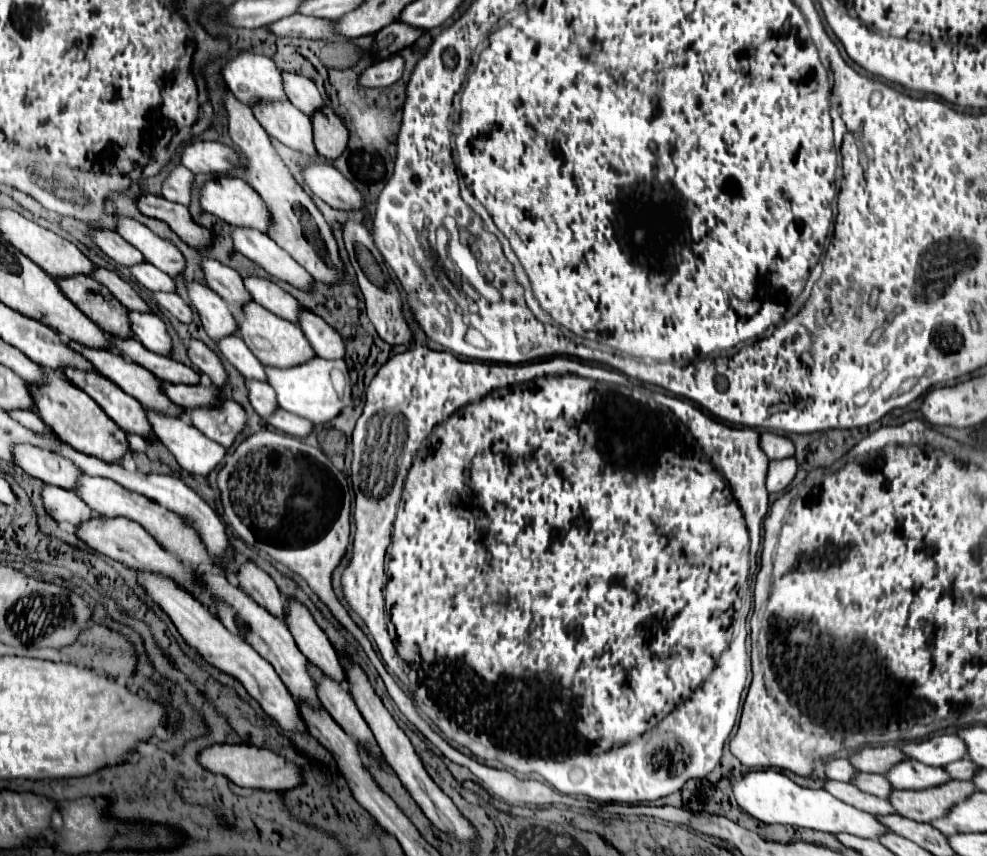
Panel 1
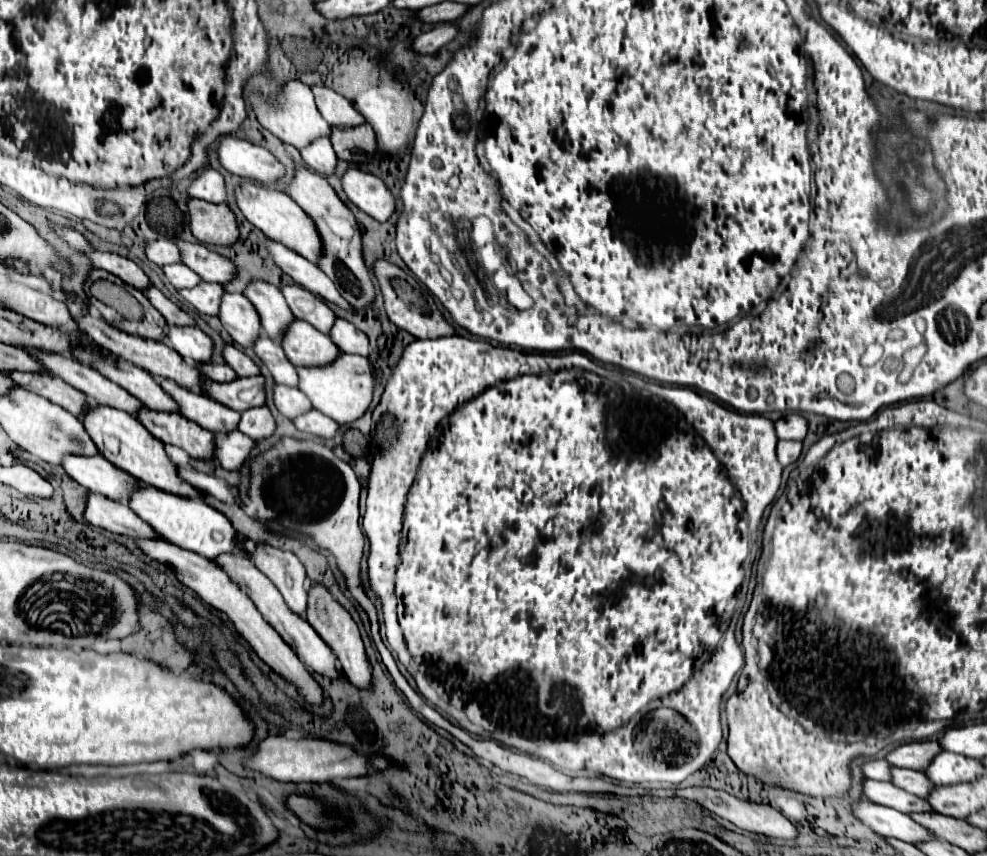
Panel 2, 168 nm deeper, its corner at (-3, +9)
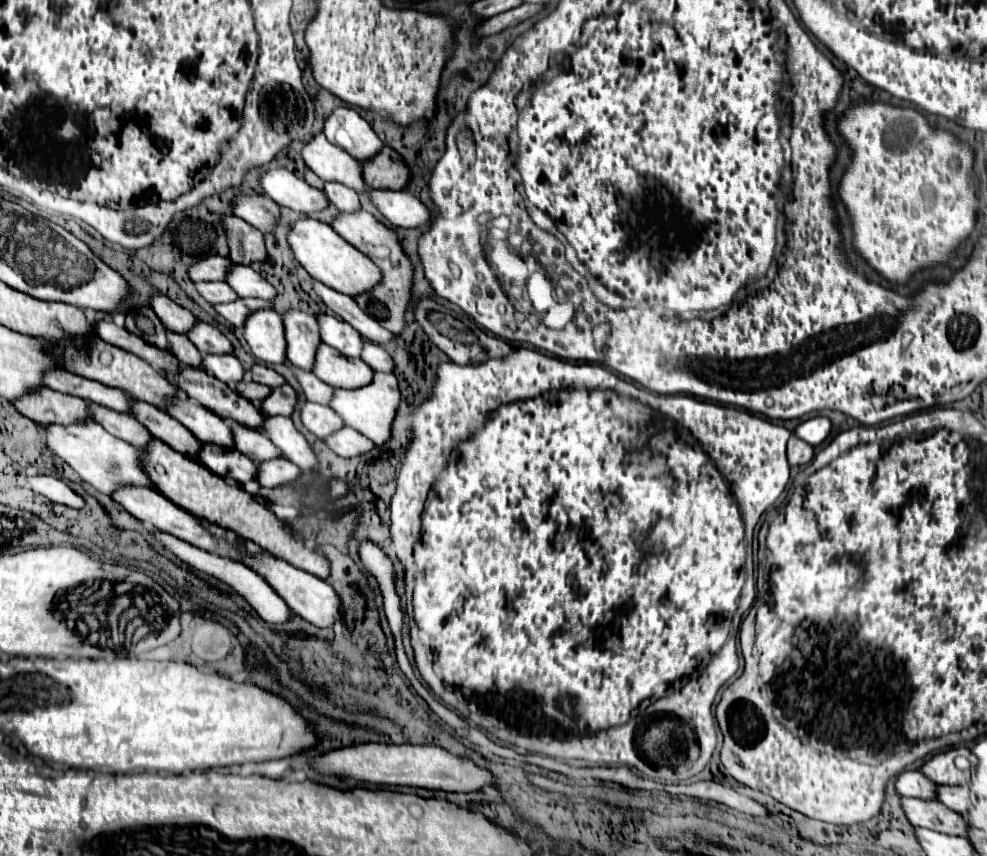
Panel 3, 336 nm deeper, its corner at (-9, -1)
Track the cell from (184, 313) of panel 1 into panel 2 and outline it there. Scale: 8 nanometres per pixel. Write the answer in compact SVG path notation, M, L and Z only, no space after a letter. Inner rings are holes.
M199 283L193 289L179 289L179 295L201 315L217 315L223 287L219 283Z

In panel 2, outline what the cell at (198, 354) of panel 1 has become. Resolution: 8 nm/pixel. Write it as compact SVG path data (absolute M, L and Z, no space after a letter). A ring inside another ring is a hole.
M225 345L221 351L225 363L237 373L237 377L253 377L259 375L259 367L239 349L235 349L233 345Z

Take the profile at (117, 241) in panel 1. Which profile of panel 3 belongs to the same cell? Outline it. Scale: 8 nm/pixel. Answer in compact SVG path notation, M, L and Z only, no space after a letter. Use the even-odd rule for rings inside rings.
M207 257L189 267L189 277L199 281L223 281L227 273L233 269L233 261L229 257Z

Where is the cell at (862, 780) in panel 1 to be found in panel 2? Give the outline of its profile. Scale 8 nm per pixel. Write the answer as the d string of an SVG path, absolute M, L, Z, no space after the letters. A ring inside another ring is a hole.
M893 767L891 783L917 797L925 797L925 793L929 793L929 789L933 789L933 785L929 785L929 781L925 781L925 775L921 771L913 771L913 769Z

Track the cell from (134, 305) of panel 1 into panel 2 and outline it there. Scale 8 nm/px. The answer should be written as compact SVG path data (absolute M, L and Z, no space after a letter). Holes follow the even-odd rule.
M149 287L147 291L143 291L145 293L145 297L151 301L151 305L167 319L167 323L169 325L195 325L193 323L193 319L187 315L187 313L183 313L175 303L171 303L157 287Z

